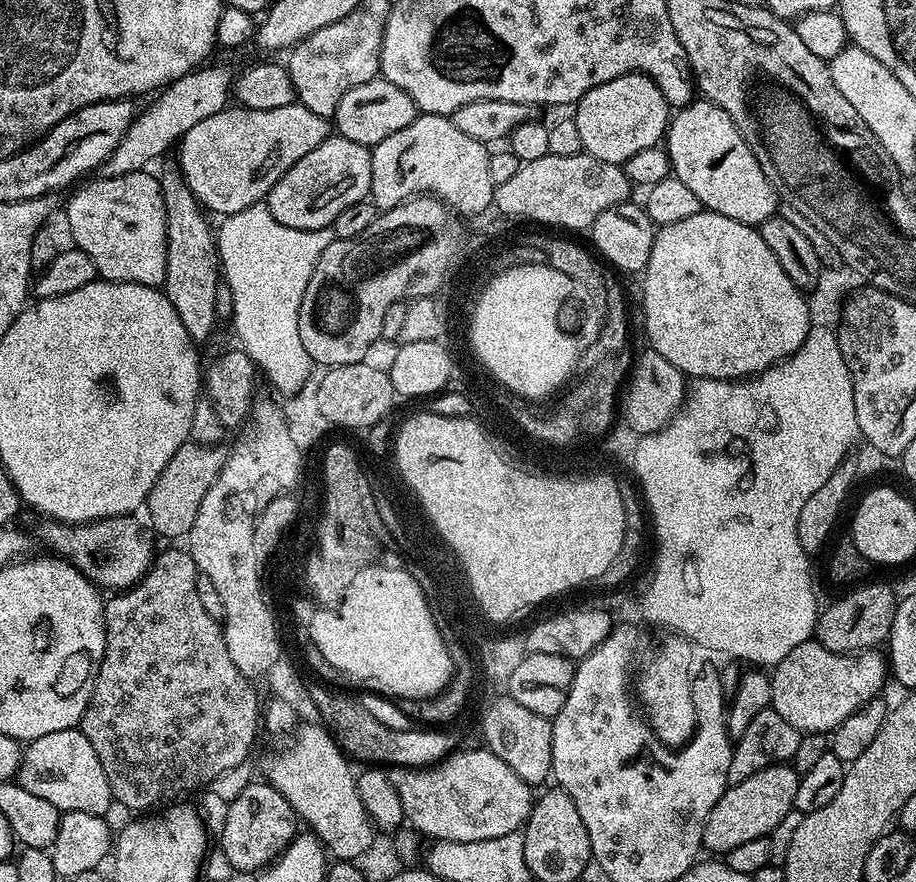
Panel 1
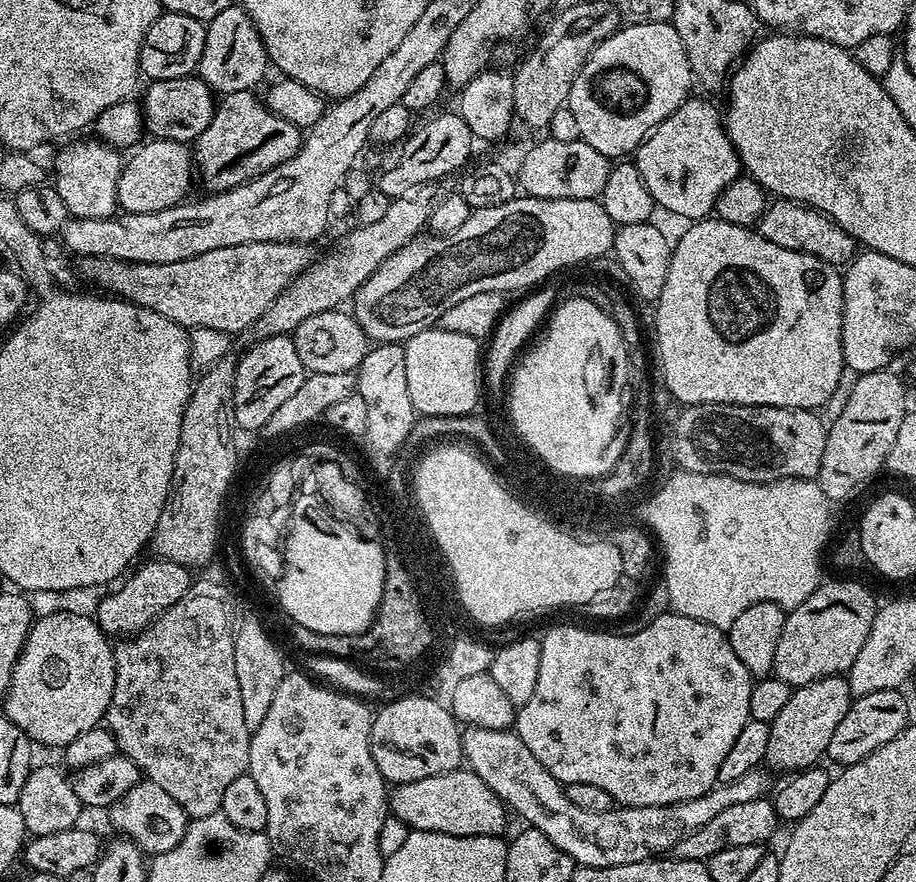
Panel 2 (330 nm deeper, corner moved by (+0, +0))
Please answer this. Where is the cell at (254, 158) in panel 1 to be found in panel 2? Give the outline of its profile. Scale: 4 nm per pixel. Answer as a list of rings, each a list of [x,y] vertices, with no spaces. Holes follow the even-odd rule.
[[[155,138],[149,141],[149,144],[141,143],[131,153],[133,156],[123,161],[120,169],[119,207],[125,212],[146,214],[154,210],[166,210],[181,203],[189,195],[187,192],[192,188],[192,180],[194,184],[194,156],[187,143]]]

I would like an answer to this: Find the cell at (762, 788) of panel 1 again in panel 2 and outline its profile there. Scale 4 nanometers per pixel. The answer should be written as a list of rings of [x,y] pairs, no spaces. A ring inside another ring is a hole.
[[[827,676],[793,690],[790,702],[786,702],[786,706],[782,706],[782,710],[778,710],[778,714],[769,723],[767,767],[773,773],[776,771],[795,774],[804,771],[805,768],[819,765],[825,759],[830,737],[838,727],[838,722],[846,718],[846,710],[850,710],[852,702],[850,686],[844,676]]]

